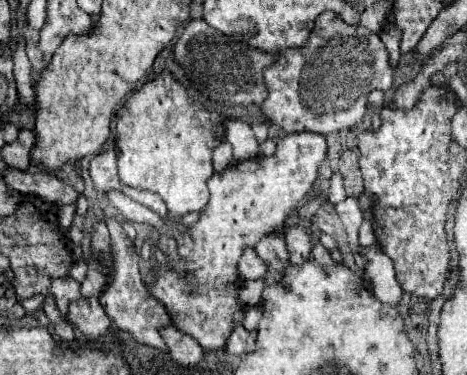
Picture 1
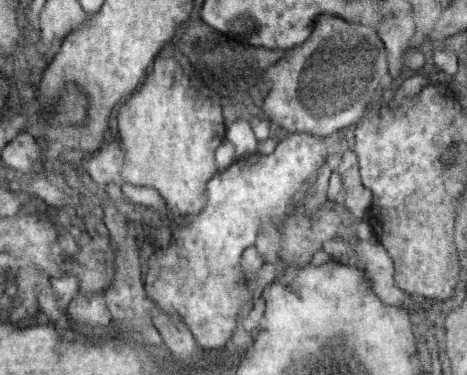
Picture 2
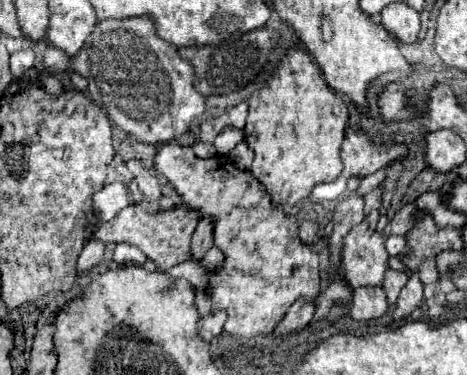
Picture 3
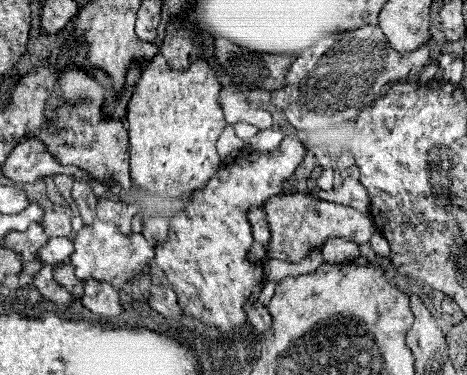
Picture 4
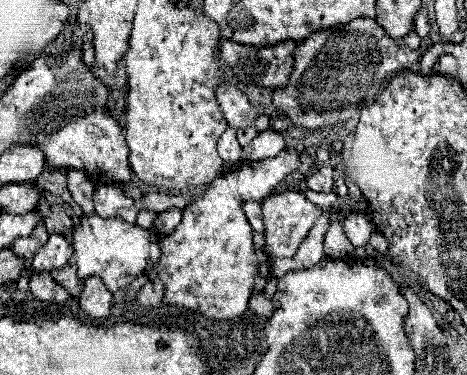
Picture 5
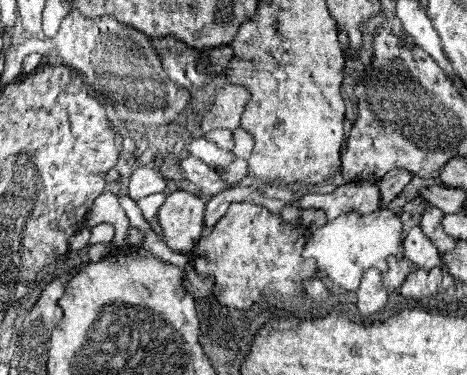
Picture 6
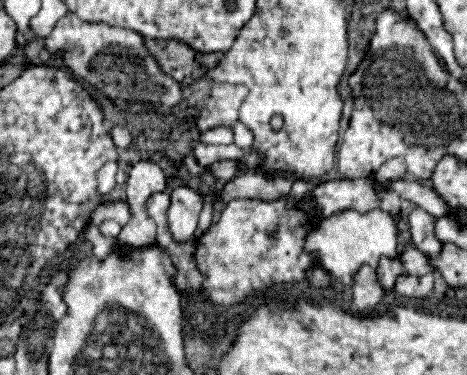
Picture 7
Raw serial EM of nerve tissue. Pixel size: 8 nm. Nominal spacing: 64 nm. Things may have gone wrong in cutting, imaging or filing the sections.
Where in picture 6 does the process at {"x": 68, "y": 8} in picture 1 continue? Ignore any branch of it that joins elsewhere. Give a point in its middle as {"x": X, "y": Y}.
{"x": 413, "y": 19}

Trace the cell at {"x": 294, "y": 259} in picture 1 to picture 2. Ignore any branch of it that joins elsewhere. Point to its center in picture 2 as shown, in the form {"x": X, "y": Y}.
{"x": 301, "y": 238}

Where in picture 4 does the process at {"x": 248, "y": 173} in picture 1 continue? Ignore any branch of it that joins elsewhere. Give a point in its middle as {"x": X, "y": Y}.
{"x": 206, "y": 269}

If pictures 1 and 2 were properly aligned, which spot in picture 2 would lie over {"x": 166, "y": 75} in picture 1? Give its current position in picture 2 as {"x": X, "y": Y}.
{"x": 166, "y": 75}

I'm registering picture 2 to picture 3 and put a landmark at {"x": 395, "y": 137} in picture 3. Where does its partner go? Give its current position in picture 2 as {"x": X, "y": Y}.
{"x": 73, "y": 142}

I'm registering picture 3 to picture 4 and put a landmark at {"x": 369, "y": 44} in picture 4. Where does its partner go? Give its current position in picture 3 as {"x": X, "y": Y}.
{"x": 104, "y": 36}

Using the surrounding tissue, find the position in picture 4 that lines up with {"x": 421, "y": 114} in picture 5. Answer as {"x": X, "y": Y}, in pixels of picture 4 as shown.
{"x": 417, "y": 118}

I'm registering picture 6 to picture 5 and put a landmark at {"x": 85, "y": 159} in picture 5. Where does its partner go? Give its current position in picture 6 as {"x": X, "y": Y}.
{"x": 386, "y": 162}

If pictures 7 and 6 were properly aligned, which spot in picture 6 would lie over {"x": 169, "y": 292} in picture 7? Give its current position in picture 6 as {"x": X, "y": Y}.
{"x": 174, "y": 285}

